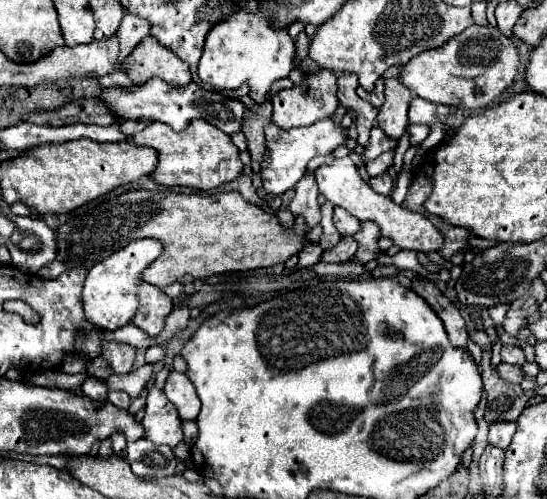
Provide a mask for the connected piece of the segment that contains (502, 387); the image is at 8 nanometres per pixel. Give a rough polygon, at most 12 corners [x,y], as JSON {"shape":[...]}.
{"shape":[[485,349],[485,421],[515,421],[527,405],[521,385],[505,383]]}

